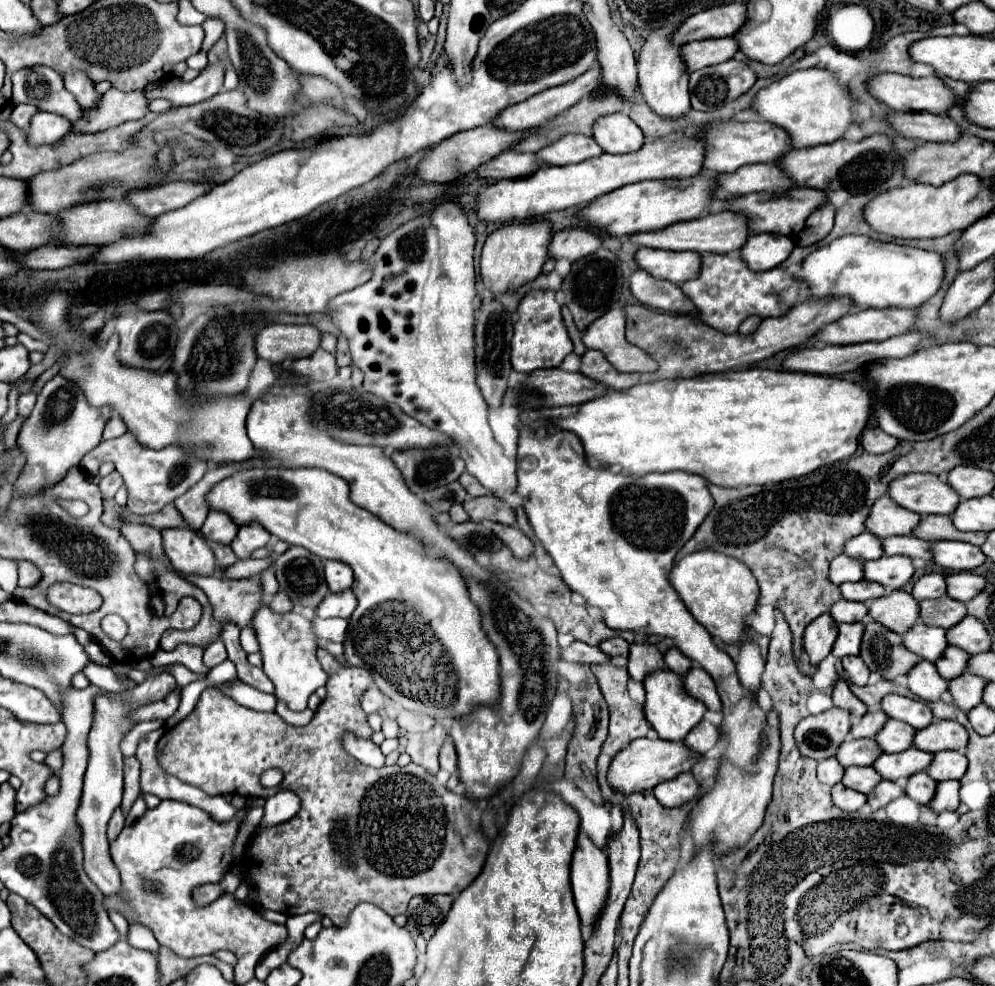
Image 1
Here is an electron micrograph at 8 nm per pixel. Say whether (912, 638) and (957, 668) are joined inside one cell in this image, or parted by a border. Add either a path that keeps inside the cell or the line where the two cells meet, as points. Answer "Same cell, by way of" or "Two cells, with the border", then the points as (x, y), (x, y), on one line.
Two cells, with the border (936, 663), (936, 661), (943, 655), (943, 652), (945, 651), (945, 648), (947, 648), (948, 645)

